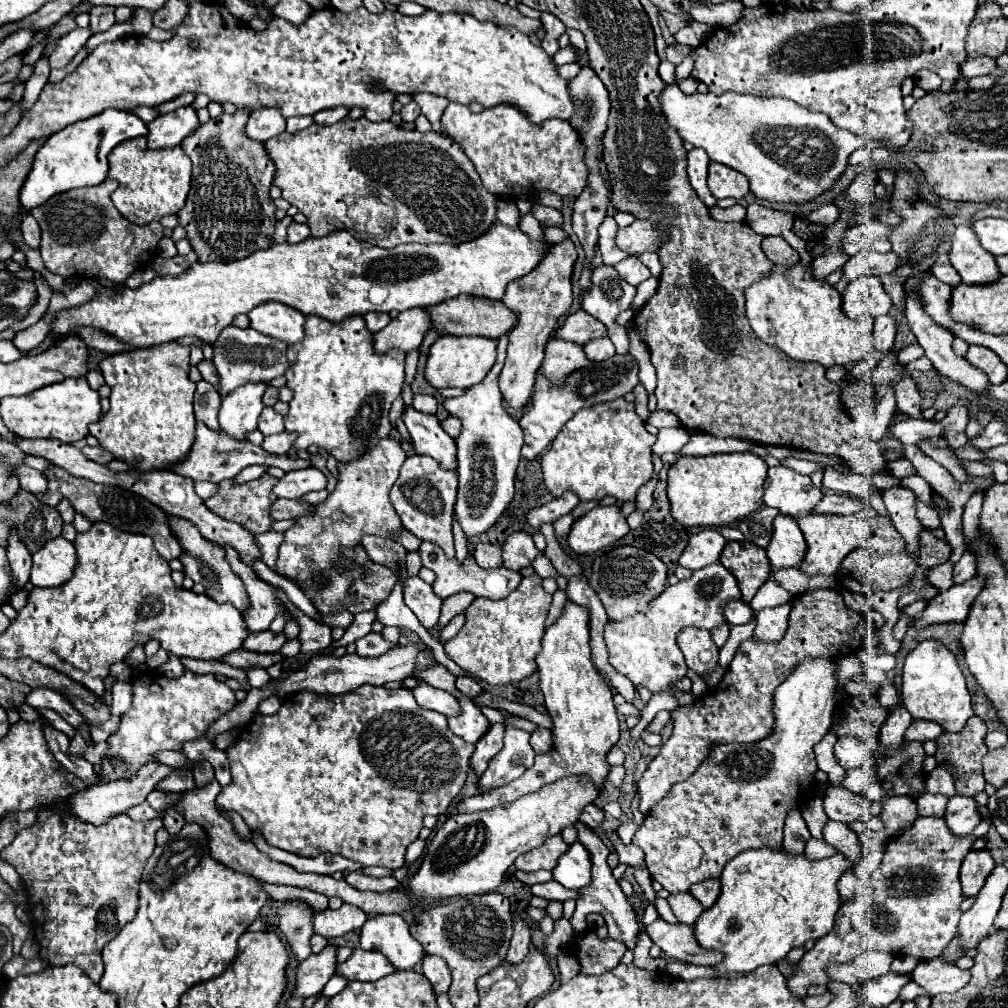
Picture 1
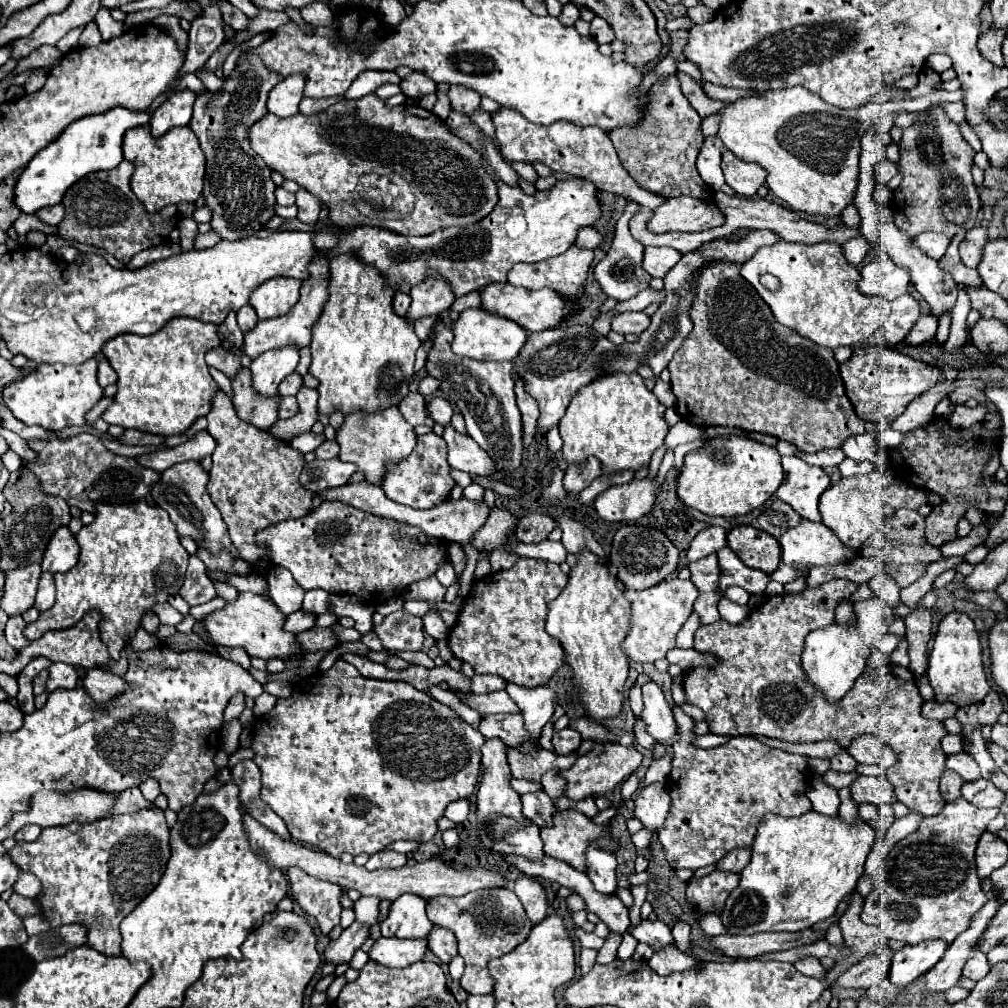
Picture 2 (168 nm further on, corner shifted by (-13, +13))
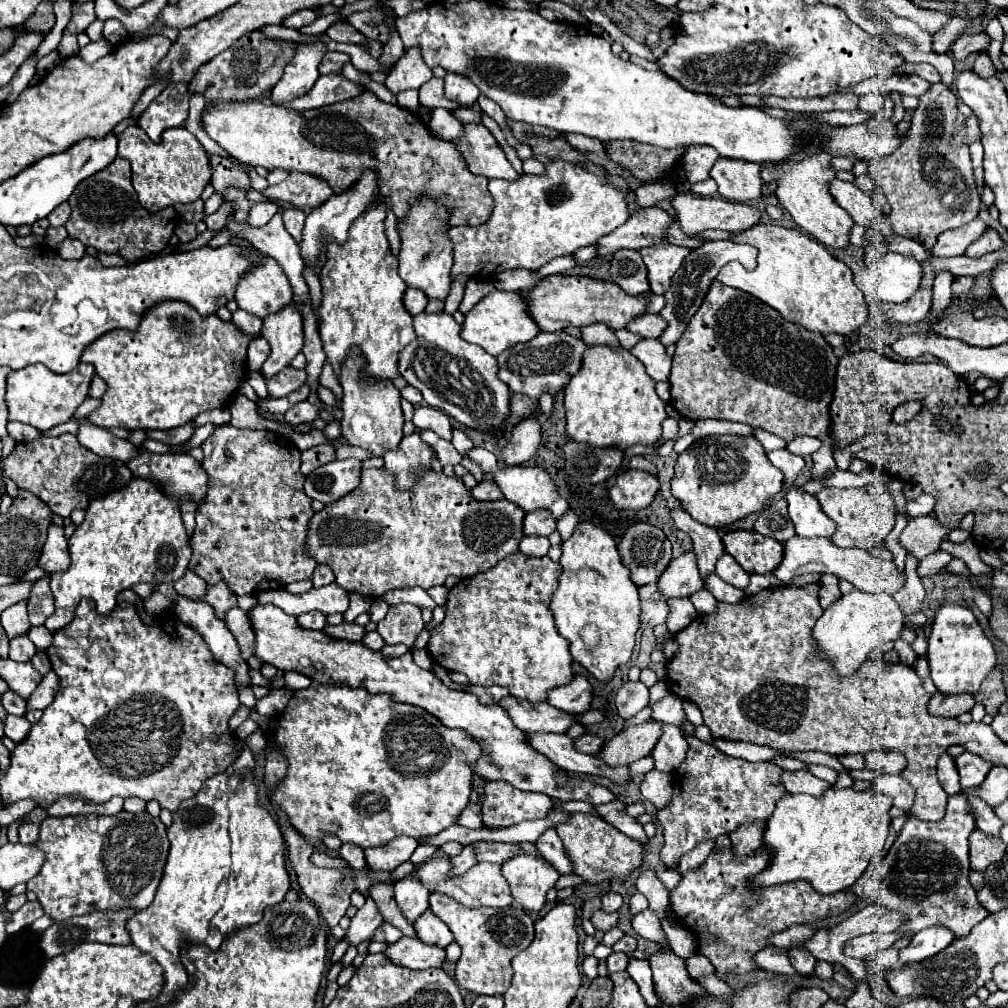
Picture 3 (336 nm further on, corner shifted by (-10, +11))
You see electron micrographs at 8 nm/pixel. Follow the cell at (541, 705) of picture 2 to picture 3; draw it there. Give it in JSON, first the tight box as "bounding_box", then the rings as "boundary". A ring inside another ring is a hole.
{"bounding_box":[546,675,592,713],"boundary":[[[576,675],[568,685],[560,685],[548,689],[546,703],[556,709],[570,709],[570,713],[584,713],[588,711],[592,701],[592,685],[586,677]]]}

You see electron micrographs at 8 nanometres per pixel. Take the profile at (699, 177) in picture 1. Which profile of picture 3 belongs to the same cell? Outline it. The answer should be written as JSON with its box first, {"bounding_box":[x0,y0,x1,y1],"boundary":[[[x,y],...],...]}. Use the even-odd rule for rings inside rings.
{"bounding_box":[682,145,718,185],"boundary":[[[710,145],[688,147],[688,151],[682,157],[682,167],[686,171],[688,183],[694,185],[694,183],[710,179],[710,169],[716,159],[718,159],[718,153]]]}

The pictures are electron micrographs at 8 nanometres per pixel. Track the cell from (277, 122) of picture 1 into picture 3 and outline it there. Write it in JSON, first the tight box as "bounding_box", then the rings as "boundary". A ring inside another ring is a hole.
{"bounding_box":[270,41,326,105],"boundary":[[[322,41],[316,43],[298,43],[298,53],[286,65],[282,79],[272,89],[270,101],[274,105],[282,105],[306,95],[318,79],[320,53],[324,53],[326,45]]]}

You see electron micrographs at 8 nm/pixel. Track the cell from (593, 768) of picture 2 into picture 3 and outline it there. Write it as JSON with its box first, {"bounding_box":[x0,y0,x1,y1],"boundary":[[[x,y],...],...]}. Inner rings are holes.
{"bounding_box":[596,721,660,767],"boundary":[[[646,721],[642,725],[630,725],[614,739],[606,741],[596,755],[608,767],[622,767],[630,765],[646,755],[652,753],[658,737],[660,737],[660,723]]]}

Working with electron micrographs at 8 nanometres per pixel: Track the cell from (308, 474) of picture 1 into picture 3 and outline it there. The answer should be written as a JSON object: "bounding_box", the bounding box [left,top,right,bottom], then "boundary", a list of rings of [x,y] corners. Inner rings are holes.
{"bounding_box":[304,459,360,505],"boundary":[[[342,459],[330,461],[314,469],[310,475],[306,475],[304,493],[326,505],[348,495],[358,485],[360,485],[360,461]]]}

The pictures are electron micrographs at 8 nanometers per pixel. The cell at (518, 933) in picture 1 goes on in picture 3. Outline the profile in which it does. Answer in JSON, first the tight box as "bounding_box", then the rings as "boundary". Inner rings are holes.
{"bounding_box":[502,857,560,913],"boundary":[[[514,857],[502,865],[502,873],[510,885],[514,901],[528,913],[538,913],[546,903],[546,893],[560,879],[550,865],[542,865],[536,857]]]}

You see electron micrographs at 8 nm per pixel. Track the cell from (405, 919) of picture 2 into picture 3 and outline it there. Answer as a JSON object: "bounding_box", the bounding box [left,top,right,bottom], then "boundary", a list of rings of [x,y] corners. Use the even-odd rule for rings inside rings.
{"bounding_box":[394,875,430,925],"boundary":[[[406,875],[394,885],[396,905],[410,925],[414,925],[414,921],[428,909],[428,895],[430,893],[424,889],[424,885],[414,881],[412,875]]]}

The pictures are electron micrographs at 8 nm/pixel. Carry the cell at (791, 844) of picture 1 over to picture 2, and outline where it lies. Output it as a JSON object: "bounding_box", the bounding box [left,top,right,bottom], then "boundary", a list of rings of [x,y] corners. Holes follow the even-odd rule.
{"bounding_box":[821,771,859,787],"boundary":[[[827,771],[827,773],[821,775],[821,777],[827,781],[827,785],[847,787],[847,785],[851,785],[851,783],[859,777],[859,773],[835,773],[835,771]]]}

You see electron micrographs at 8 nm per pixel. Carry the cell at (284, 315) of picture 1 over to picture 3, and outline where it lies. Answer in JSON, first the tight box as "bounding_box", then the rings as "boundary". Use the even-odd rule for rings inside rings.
{"bounding_box":[236,257,292,319],"boundary":[[[266,257],[264,265],[258,265],[252,273],[246,273],[244,281],[240,281],[240,285],[236,289],[236,303],[240,309],[264,319],[268,315],[282,311],[284,307],[288,307],[288,303],[292,303],[292,285],[290,285],[288,277],[284,275],[282,267],[274,259]]]}

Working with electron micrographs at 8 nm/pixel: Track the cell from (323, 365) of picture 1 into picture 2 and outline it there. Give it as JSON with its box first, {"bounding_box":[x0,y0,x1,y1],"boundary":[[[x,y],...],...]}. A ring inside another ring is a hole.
{"bounding_box":[309,255,421,415],"boundary":[[[337,255],[329,267],[329,299],[315,321],[311,341],[313,361],[309,373],[319,379],[317,409],[325,415],[341,409],[347,415],[353,411],[373,413],[389,405],[399,405],[409,393],[415,351],[421,345],[413,323],[395,315],[391,307],[395,291],[387,287],[387,279],[379,271],[367,267],[367,263],[359,263],[355,255]]]}

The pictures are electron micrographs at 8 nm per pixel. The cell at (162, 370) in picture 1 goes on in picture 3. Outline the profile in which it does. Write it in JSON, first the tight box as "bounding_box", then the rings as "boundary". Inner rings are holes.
{"bounding_box":[82,301,252,429],"boundary":[[[164,301],[152,307],[138,331],[110,331],[98,337],[84,353],[82,361],[92,363],[96,373],[108,383],[108,391],[102,397],[102,405],[90,413],[90,421],[98,427],[124,427],[134,429],[176,429],[190,423],[198,413],[224,407],[232,391],[238,389],[238,379],[246,375],[242,359],[246,357],[246,347],[252,337],[242,335],[232,323],[220,321],[218,315],[200,317],[190,305],[182,301]]]}

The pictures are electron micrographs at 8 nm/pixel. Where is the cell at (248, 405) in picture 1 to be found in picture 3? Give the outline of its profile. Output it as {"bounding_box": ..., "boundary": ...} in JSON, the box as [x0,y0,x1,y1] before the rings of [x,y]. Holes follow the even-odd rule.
{"bounding_box":[260,303,304,379],"boundary":[[[294,303],[288,305],[282,313],[264,319],[262,337],[270,343],[270,355],[260,367],[264,379],[274,377],[282,369],[286,369],[292,359],[302,351],[304,333],[302,333],[302,317],[296,311]]]}

